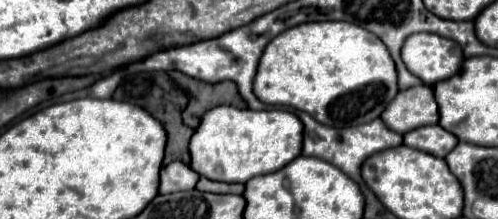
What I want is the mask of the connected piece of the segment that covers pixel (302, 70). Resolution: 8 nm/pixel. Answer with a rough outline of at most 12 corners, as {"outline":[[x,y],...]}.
{"outline":[[341,21],[279,33],[259,101],[329,127],[377,119],[399,91],[381,39]]}

